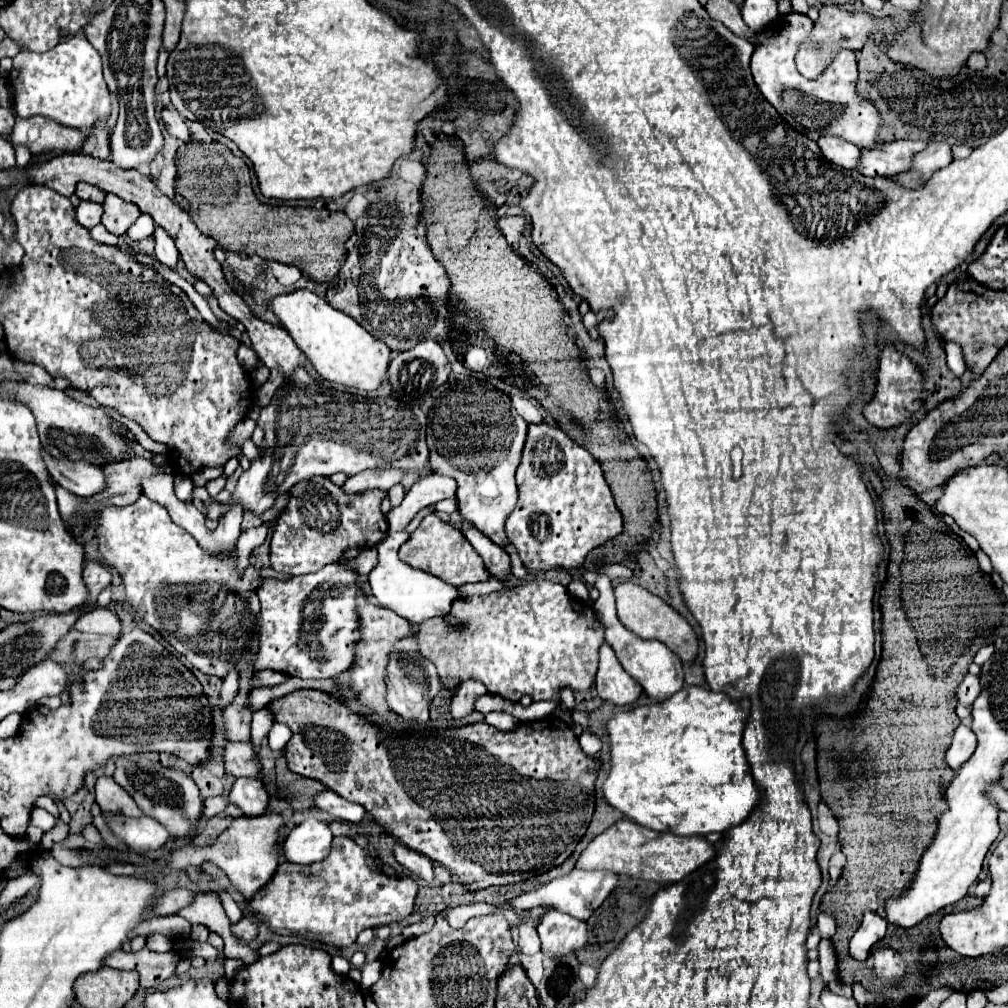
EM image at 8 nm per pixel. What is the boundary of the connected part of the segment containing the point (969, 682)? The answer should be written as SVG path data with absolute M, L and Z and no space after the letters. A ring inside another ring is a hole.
M966 674L964 682L958 688L958 702L966 704L966 706L972 706L972 702L978 698L978 694L980 694L980 680L978 680L978 676Z

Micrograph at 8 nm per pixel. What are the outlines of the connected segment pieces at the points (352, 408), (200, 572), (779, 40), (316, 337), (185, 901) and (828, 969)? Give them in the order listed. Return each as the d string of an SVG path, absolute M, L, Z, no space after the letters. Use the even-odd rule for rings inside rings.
M298 366L292 378L284 380L284 386L276 390L272 402L260 410L258 426L264 430L264 446L258 458L250 464L246 472L242 472L234 502L242 508L252 510L260 516L268 510L276 496L286 494L296 482L308 480L312 476L332 476L336 472L344 472L354 476L358 472L370 468L406 468L418 470L428 462L428 446L426 446L426 416L416 406L404 406L396 398L360 398L348 392L340 392L334 388L326 388L318 384L302 366ZM330 438L348 438L346 442L336 442Z
M140 496L134 504L124 508L106 506L100 510L96 520L96 538L100 546L100 558L106 566L112 566L120 572L128 602L132 604L136 616L140 616L146 624L156 628L162 638L166 638L176 652L180 652L188 662L204 674L212 674L218 678L226 678L226 672L238 670L238 694L236 698L224 708L224 722L226 722L226 736L228 740L250 740L250 720L252 708L248 694L252 692L252 676L256 668L252 668L252 656L256 652L256 634L258 616L260 616L260 602L256 596L258 586L262 584L262 564L250 564L244 574L236 570L236 550L224 556L210 556L202 546L198 546L196 538L188 534L184 528L176 526L166 508L160 504L150 502L146 496Z
M784 14L778 16L774 22L764 26L754 42L754 54L752 54L752 74L756 80L758 90L762 96L778 110L782 118L788 120L788 124L810 136L812 140L818 140L824 134L830 136L842 136L850 142L854 142L858 148L874 148L880 116L874 104L860 100L856 94L856 80L858 80L858 68L856 68L856 56L852 50L842 50L834 62L826 68L826 72L816 80L806 80L794 64L794 56L798 50L800 40L808 36L812 30L812 22L806 14Z
M296 290L274 298L274 314L294 338L296 346L308 356L316 372L336 384L360 390L376 390L386 378L392 350L366 332L352 316L332 308L324 298L310 290Z
M170 890L170 892L164 892L164 894L156 900L152 912L154 912L156 916L176 914L180 908L188 906L188 904L192 902L192 898L194 898L194 892L188 892L188 890Z
M827 939L820 940L818 950L820 950L820 958L818 958L818 962L820 962L820 976L828 984L828 982L837 979L837 954L832 942Z

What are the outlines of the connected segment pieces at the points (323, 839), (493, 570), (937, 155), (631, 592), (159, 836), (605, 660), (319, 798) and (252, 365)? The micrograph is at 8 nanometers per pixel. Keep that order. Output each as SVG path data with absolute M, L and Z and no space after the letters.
M308 818L294 830L290 830L288 838L284 840L284 856L292 864L314 864L330 854L332 844L330 826Z
M454 512L450 516L450 524L454 524L456 528L460 528L464 532L464 536L470 540L470 544L474 546L474 550L482 556L484 560L484 566L488 570L490 576L498 578L498 580L508 580L508 574L510 574L510 556L504 548L496 546L490 538L482 536L482 532L478 532L476 528L470 528L470 526L464 526L462 518L458 512Z
M930 142L926 150L914 154L910 170L896 174L894 180L904 188L920 188L926 180L932 178L936 170L944 168L950 162L952 162L950 146L946 142Z
M622 582L614 588L616 594L616 606L618 606L618 620L636 636L640 638L652 638L666 644L676 656L680 656L682 662L694 662L698 654L698 634L688 624L686 618L682 618L672 606L668 606L662 598L650 594L642 586L634 582Z
M108 814L104 818L110 824L110 830L114 832L114 836L124 840L132 854L156 850L156 848L164 846L170 838L168 830L158 820L152 820L148 816L142 816L138 820L130 820L126 816Z
M608 644L600 648L600 666L594 684L602 700L618 706L632 704L642 694L642 686L638 686L638 682L622 668L614 650Z
M326 790L322 794L316 794L314 804L322 810L326 810L328 814L344 820L344 822L360 822L362 816L366 814L366 810L360 804L348 802L344 798L340 798L338 794L334 794L332 790Z
M244 344L238 348L236 358L238 358L238 362L240 362L248 372L256 370L256 366L258 366L258 356L256 356L256 352L254 352L252 348L246 348Z

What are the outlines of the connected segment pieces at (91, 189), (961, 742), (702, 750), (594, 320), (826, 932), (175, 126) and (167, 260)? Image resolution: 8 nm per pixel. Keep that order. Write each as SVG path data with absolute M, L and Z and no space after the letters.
M78 184L76 186L76 196L80 200L88 200L88 202L104 202L106 194L98 188L98 186L92 186L92 184Z
M960 724L956 728L956 734L954 734L954 740L952 740L952 746L950 746L950 752L946 752L946 762L948 766L958 772L960 766L974 754L978 746L978 740L976 740L976 734L970 726L964 726Z
M686 686L664 702L650 704L650 706L640 706L640 708L616 714L606 724L608 734L610 734L610 742L612 742L612 770L608 774L608 780L604 782L606 800L616 810L624 812L630 820L634 820L636 824L650 826L656 832L672 832L672 834L680 834L680 836L692 836L692 834L706 836L710 832L724 832L724 830L730 830L730 828L742 824L760 804L758 802L760 792L758 792L758 786L756 786L756 782L750 774L750 764L748 764L748 760L744 756L744 748L742 748L742 732L744 732L746 722L748 722L748 700L734 702L728 694L716 694L716 692L712 692L708 688L702 688L702 686L690 686L690 688Z
M586 312L584 314L584 326L586 326L586 330L590 332L590 336L594 338L594 340L598 340L600 338L600 334L598 334L598 324L602 322L602 318L606 318L606 312L602 314L602 312Z
M820 914L818 916L818 932L822 938L830 938L834 934L834 918L830 914Z
M164 108L162 110L162 122L164 122L168 134L172 134L172 136L184 140L184 142L190 140L190 130L188 130L184 118L174 108Z
M156 228L154 240L156 240L156 258L158 258L158 262L166 264L168 268L176 268L180 254L178 254L174 242L170 240L170 236L166 236L166 230Z

